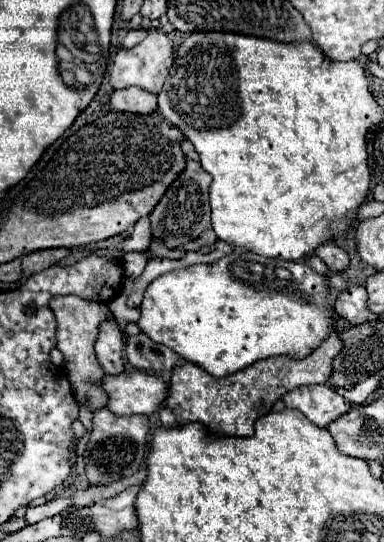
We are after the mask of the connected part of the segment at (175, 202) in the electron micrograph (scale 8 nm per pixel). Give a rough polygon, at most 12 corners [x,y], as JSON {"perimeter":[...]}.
{"perimeter":[[199,162],[149,214],[151,236],[175,250],[211,228]]}

